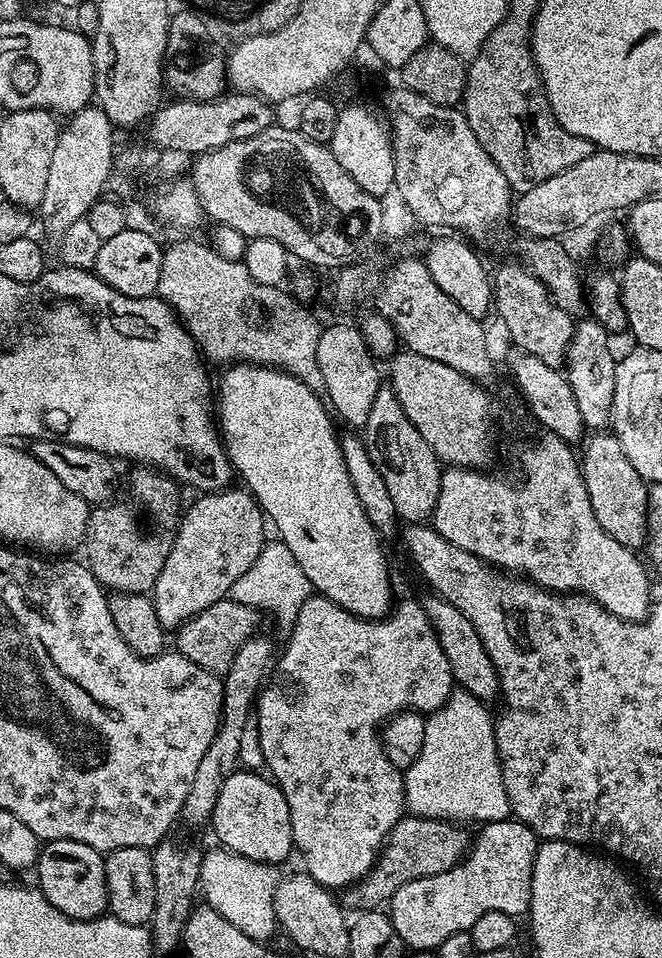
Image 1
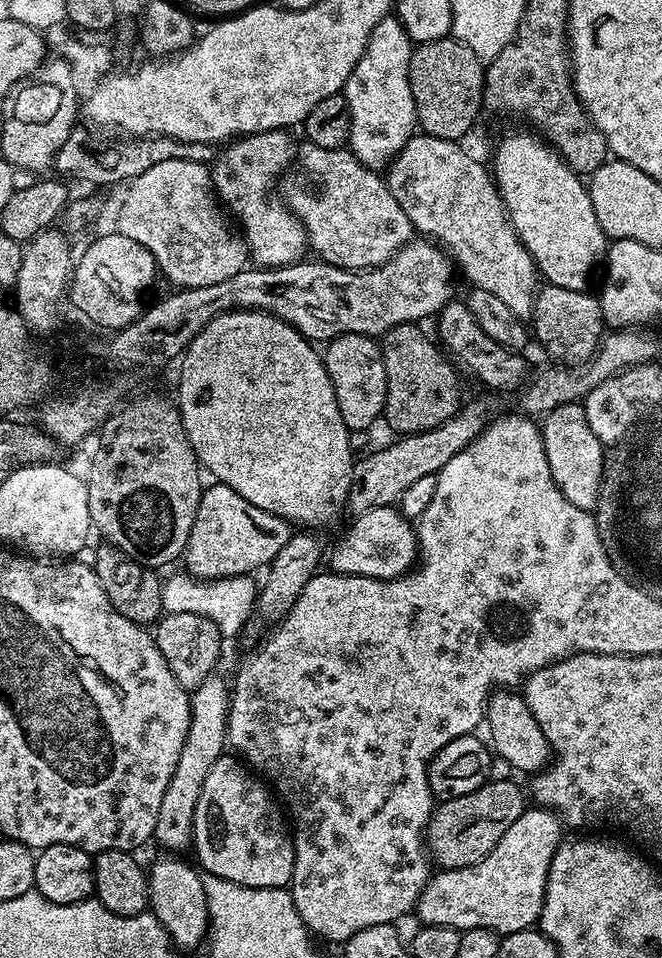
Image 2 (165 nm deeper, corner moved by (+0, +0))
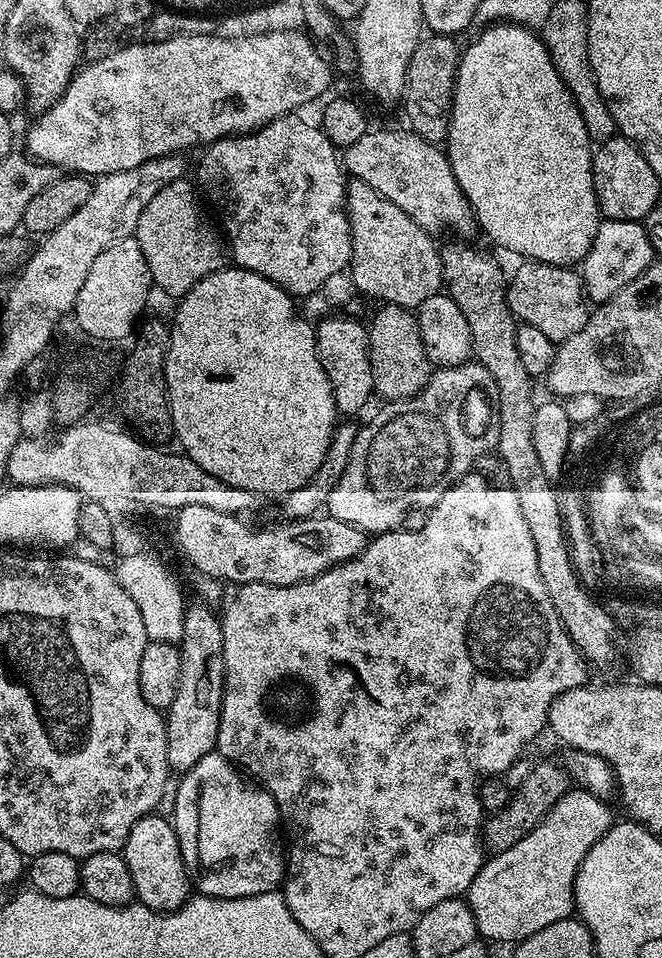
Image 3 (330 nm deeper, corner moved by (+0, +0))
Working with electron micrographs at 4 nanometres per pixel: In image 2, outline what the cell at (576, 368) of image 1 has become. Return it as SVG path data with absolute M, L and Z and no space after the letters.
M545 283L536 293L530 321L535 343L537 340L556 359L553 361L561 365L583 364L595 354L596 349L600 347L600 341L606 335L600 301L590 293L588 290L565 290L563 286L554 286L550 283Z

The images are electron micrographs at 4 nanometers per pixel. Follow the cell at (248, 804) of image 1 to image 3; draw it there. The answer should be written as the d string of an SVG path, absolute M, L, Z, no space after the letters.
M215 750L210 754L206 754L206 758L202 758L202 762L195 764L189 772L183 773L183 775L179 777L179 780L180 785L175 785L174 788L176 803L171 805L170 812L172 813L170 813L170 816L174 821L176 837L180 843L184 865L188 867L188 879L192 881L193 889L201 896L213 896L214 898L222 898L223 900L246 898L247 896L257 896L258 894L277 891L277 889L283 885L286 875L286 852L283 847L280 849L280 836L282 840L282 832L278 827L281 823L280 805L277 804L275 798L264 788L261 788L259 783L249 779L237 765L233 764L232 761L220 755L220 753Z

